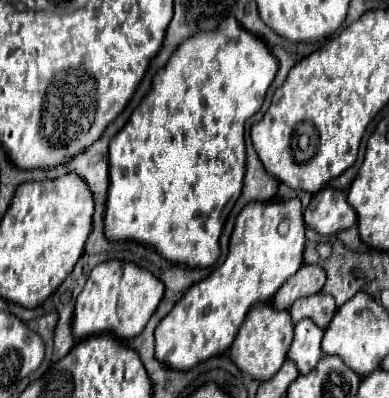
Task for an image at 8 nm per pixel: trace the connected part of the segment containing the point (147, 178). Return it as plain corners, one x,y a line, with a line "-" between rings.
227,18
227,22
223,22
223,26
219,26
219,30
199,32
199,34
193,34
191,38
183,40
183,44
169,58
169,62
155,74
149,94
133,110
129,122
111,140
111,146
109,146
109,178
111,178
111,182
109,182
109,190
107,190
107,202
105,202
105,236
111,242
133,240
133,242
139,242
139,244
149,244
165,260
175,262
175,264
183,264
183,266
189,266
189,268
207,268
207,266
215,264
215,260
219,258
219,236
221,236
223,224
225,224
231,208
235,206
235,202
239,200
239,196
243,192
245,124
263,106
265,94
267,94
275,74
277,74
277,68
279,68
279,64
277,64
275,56
271,54
271,50
265,46
265,42
261,38
257,38
255,34
243,30
235,22
235,18

